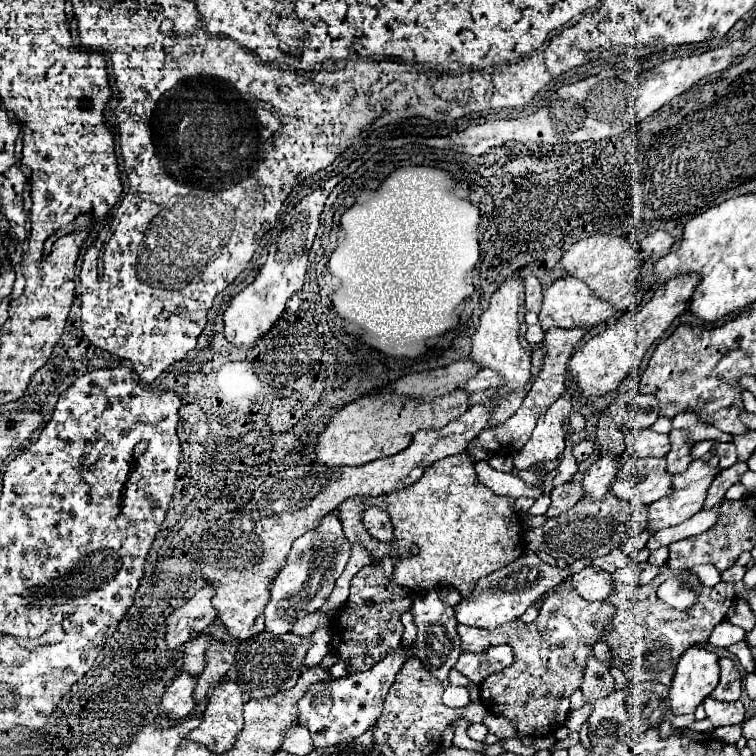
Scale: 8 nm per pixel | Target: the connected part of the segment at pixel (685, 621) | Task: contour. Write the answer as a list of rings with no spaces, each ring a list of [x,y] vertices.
[[[721,581],[711,589],[694,589],[699,594],[699,600],[693,604],[691,610],[679,612],[657,598],[655,586],[633,588],[616,582],[611,596],[605,600],[607,604],[615,606],[615,614],[611,620],[611,630],[607,630],[603,636],[603,642],[609,644],[609,648],[613,648],[613,666],[621,668],[631,684],[651,680],[669,686],[683,652],[691,644],[707,642],[711,630],[725,620],[727,610],[733,606],[737,598],[733,584]]]

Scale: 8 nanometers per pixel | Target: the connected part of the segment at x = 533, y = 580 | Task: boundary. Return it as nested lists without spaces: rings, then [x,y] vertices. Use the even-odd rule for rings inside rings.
[[[525,550],[523,556],[519,556],[513,564],[507,564],[505,568],[483,576],[475,582],[475,590],[469,598],[463,598],[455,606],[455,618],[459,624],[477,626],[477,628],[497,628],[501,624],[507,624],[511,620],[521,618],[521,614],[535,604],[545,592],[559,586],[563,580],[567,580],[571,574],[567,570],[559,570],[555,566],[545,564],[535,552]]]

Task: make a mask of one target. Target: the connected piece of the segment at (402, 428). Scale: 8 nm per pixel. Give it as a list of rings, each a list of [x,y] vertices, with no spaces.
[[[453,390],[445,396],[435,398],[433,402],[417,402],[417,400],[399,398],[399,396],[361,396],[359,400],[343,406],[325,426],[325,430],[317,434],[317,448],[315,448],[317,460],[315,462],[325,464],[325,466],[361,466],[377,458],[393,456],[411,444],[411,436],[417,430],[439,430],[447,422],[459,418],[469,406],[467,396],[469,394],[465,390]]]

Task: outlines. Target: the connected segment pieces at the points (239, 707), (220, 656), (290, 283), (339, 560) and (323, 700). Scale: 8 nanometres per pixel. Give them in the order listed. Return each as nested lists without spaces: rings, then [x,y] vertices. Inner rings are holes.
[[[223,680],[213,688],[203,722],[187,734],[189,740],[207,746],[215,754],[227,752],[235,744],[235,736],[243,728],[243,698],[241,688]]]
[[[213,640],[213,644],[207,648],[205,656],[207,656],[207,664],[205,664],[203,672],[197,678],[195,692],[193,692],[195,702],[205,698],[209,688],[215,686],[227,674],[227,670],[233,666],[233,662],[235,662],[235,644],[225,644],[225,642]]]
[[[265,262],[265,266],[261,266],[261,270],[257,272],[255,280],[251,284],[247,284],[237,296],[231,298],[227,310],[225,310],[225,338],[229,342],[233,342],[235,346],[243,346],[243,348],[251,348],[253,342],[259,336],[265,336],[271,326],[281,318],[287,300],[299,292],[303,288],[303,280],[305,280],[305,272],[307,272],[307,262]]]
[[[327,514],[323,520],[299,536],[291,546],[291,552],[281,568],[279,576],[271,582],[271,598],[265,606],[265,626],[271,634],[285,634],[291,630],[297,618],[303,618],[315,612],[331,594],[335,580],[341,576],[345,564],[349,560],[349,542],[343,536],[341,522],[337,514]]]
[[[399,644],[395,652],[389,652],[383,660],[379,660],[371,670],[343,676],[343,680],[327,680],[321,684],[311,684],[309,692],[299,700],[297,722],[311,732],[313,748],[329,748],[343,744],[345,740],[359,738],[367,728],[371,728],[383,710],[383,700],[389,692],[389,686],[395,680],[395,674],[403,666],[407,658],[413,658],[417,648]]]

